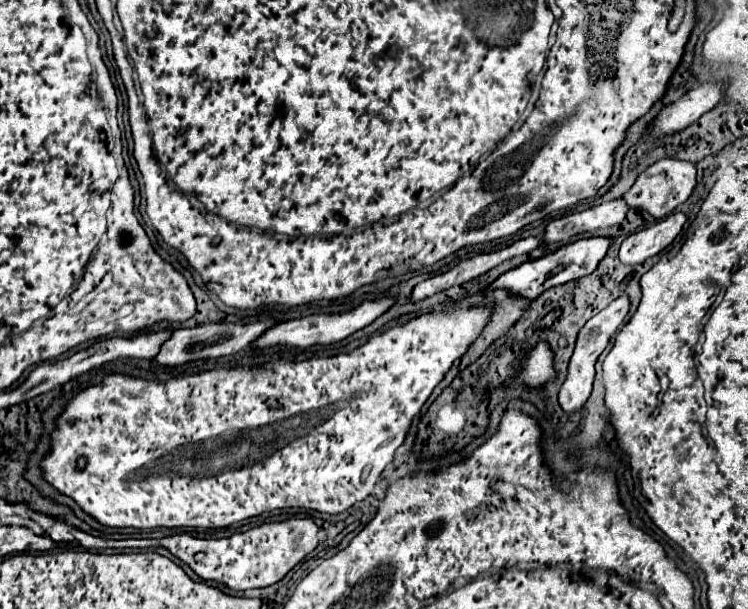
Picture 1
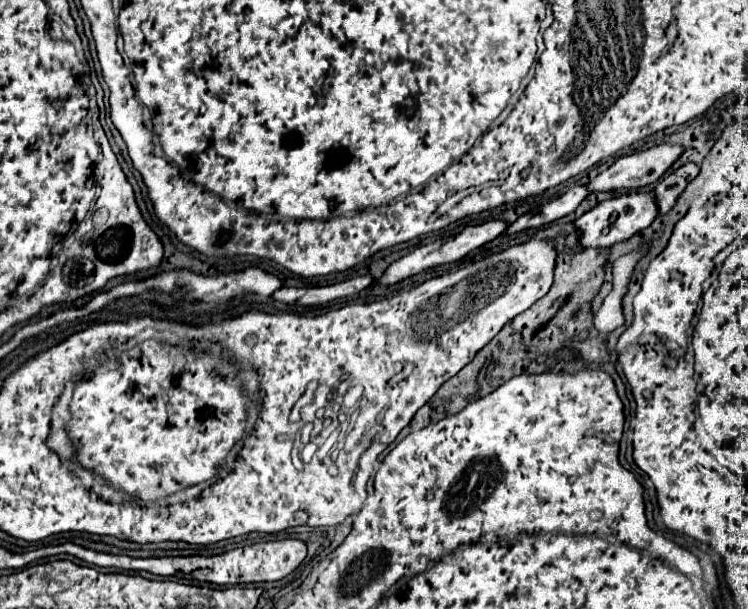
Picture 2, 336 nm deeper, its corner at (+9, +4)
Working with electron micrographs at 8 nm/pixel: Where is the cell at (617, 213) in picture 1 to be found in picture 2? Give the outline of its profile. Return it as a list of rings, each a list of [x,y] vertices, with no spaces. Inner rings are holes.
[[[659,143],[633,155],[619,157],[589,183],[589,191],[637,191],[655,183],[683,155],[683,145]]]

